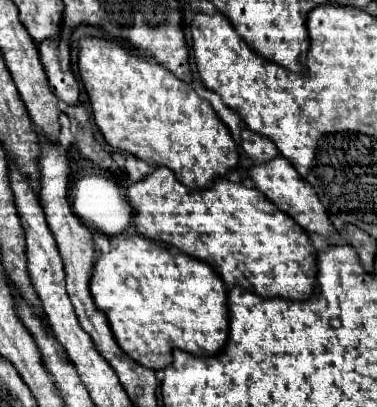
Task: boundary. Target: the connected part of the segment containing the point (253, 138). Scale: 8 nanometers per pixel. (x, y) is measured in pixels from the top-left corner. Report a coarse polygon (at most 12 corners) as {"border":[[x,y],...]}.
{"border":[[242,130],[242,148],[256,162],[272,160],[278,148],[252,130]]}

